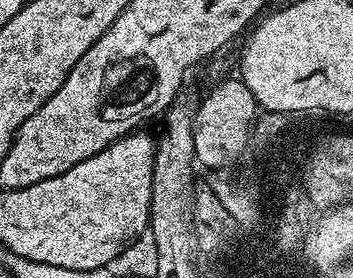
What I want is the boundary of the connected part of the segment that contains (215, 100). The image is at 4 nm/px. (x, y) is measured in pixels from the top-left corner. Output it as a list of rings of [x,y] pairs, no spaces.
[[[242,79],[220,81],[206,97],[198,100],[198,113],[194,119],[195,161],[207,170],[229,169],[229,164],[243,155],[259,113],[252,90],[248,90]]]

